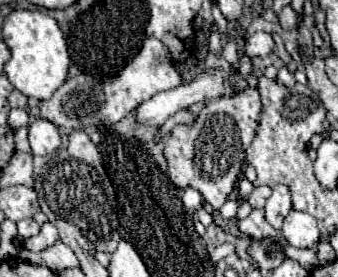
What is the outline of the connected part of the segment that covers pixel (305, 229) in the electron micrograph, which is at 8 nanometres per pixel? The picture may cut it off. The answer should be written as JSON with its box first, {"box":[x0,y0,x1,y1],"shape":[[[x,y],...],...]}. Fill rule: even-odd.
{"box":[281,211,319,249],"shape":[[[291,211],[285,217],[281,233],[293,247],[313,249],[319,241],[319,227],[317,227],[315,217],[311,217],[309,213],[301,213],[301,211]]]}

